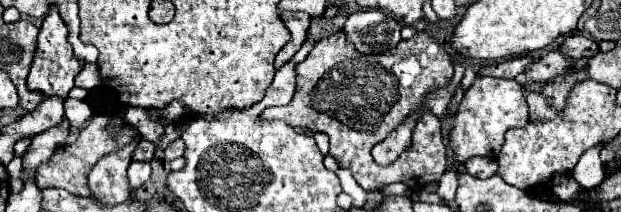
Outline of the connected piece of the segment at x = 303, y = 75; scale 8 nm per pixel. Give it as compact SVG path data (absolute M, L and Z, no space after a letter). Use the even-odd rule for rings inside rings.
M337 31L333 35L323 37L317 41L315 49L309 53L309 57L297 65L297 89L287 107L271 107L265 109L263 119L281 119L287 121L291 127L303 127L313 133L325 133L331 139L331 155L339 163L341 169L349 169L357 183L365 191L373 191L381 185L389 183L405 183L411 191L421 191L425 189L423 185L427 183L437 183L443 171L447 169L447 157L445 157L445 145L441 137L441 121L437 115L433 115L428 109L425 110L424 100L430 92L430 87L445 86L453 79L453 63L447 55L447 51L427 33L417 33L411 39L401 39L401 43L381 55L365 55L355 49L353 43L347 41L343 31ZM418 111L419 121L415 128L413 138L417 141L409 145L395 163L381 167L373 161L371 149L381 143L391 131L397 129L399 123L407 119L409 113Z

